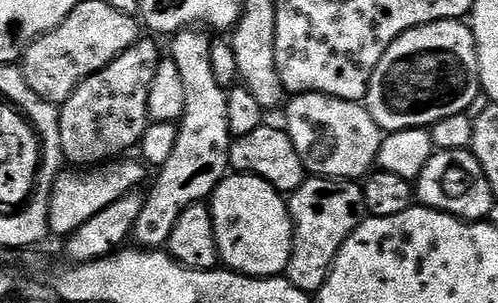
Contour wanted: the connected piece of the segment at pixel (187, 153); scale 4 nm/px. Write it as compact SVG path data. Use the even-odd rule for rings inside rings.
M193 28L182 30L173 34L168 49L169 60L176 63L184 83L184 115L177 122L178 138L176 151L168 155L168 163L164 163L157 170L158 182L149 186L150 193L145 194L146 202L140 211L140 219L136 219L132 237L139 246L148 249L162 249L169 242L172 227L176 227L176 219L188 207L205 202L213 194L217 185L228 176L230 169L230 142L232 140L228 131L228 103L227 90L216 83L216 75L212 75L212 55L210 54L211 38L205 32L195 31Z

